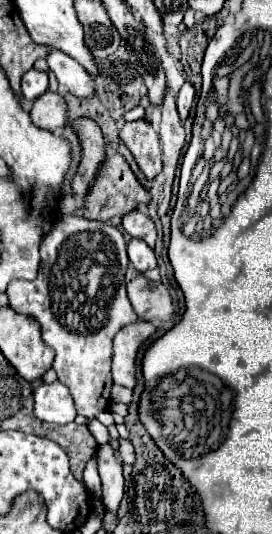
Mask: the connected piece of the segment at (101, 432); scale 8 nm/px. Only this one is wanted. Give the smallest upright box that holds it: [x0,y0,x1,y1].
[87,419,108,445]

